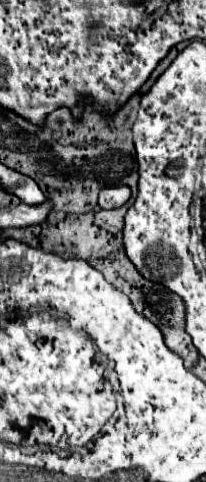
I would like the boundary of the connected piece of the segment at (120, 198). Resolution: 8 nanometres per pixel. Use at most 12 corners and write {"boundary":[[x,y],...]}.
{"boundary":[[127,186],[101,190],[103,210],[123,206],[131,196]]}

